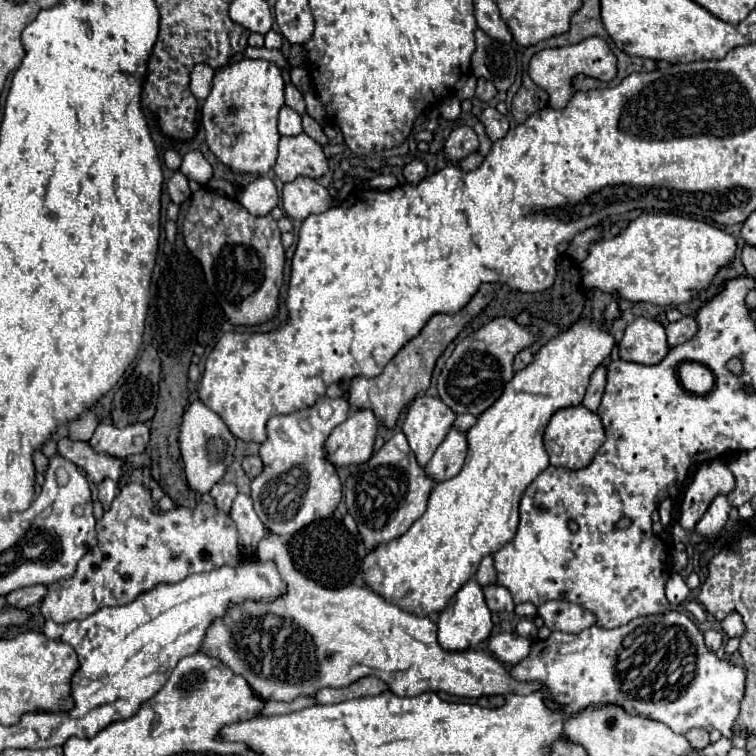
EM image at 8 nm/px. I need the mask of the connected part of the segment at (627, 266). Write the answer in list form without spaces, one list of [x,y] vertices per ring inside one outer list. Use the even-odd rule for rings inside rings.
[[[664,212],[641,214],[613,240],[603,240],[589,248],[589,256],[581,262],[581,280],[591,290],[595,288],[603,292],[617,290],[623,300],[651,302],[659,306],[669,304],[677,306],[691,302],[693,298],[699,296],[699,292],[707,290],[711,286],[711,280],[717,276],[719,268],[733,264],[735,252],[737,252],[737,240],[731,234],[707,222]]]

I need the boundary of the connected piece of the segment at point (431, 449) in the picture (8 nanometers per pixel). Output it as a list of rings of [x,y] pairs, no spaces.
[[[417,396],[411,402],[401,430],[407,436],[419,466],[425,466],[431,460],[437,446],[451,430],[453,420],[455,414],[439,398]]]

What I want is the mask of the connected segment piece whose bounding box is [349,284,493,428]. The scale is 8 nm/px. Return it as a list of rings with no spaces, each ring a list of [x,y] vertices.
[[[481,284],[481,288],[477,290],[477,294],[469,300],[469,304],[465,308],[461,308],[457,314],[435,314],[425,328],[413,338],[409,340],[397,354],[395,358],[385,366],[383,374],[375,376],[375,378],[365,378],[365,376],[357,376],[351,380],[351,390],[349,390],[349,404],[355,408],[371,408],[375,412],[375,416],[387,426],[393,428],[395,422],[399,420],[401,410],[419,394],[425,392],[431,384],[431,372],[435,368],[437,358],[443,354],[443,350],[459,336],[459,332],[469,324],[471,318],[475,318],[477,314],[483,312],[483,308],[491,302],[493,298],[493,288],[491,284]]]

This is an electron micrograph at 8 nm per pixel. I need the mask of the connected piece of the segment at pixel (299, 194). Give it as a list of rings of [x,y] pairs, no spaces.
[[[301,176],[283,186],[283,208],[289,218],[305,220],[311,214],[327,212],[333,206],[331,194],[313,178]]]

